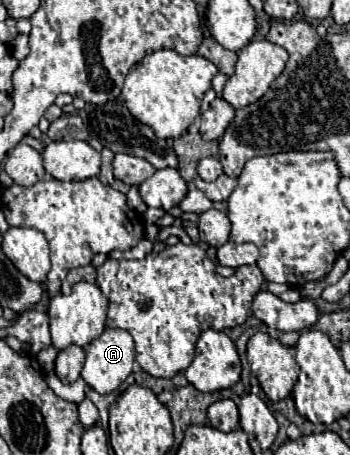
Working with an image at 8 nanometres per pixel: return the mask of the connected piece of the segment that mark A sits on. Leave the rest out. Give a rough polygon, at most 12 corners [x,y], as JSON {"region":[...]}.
{"region":[[122,329],[84,347],[82,379],[112,393],[134,367],[134,341]]}

